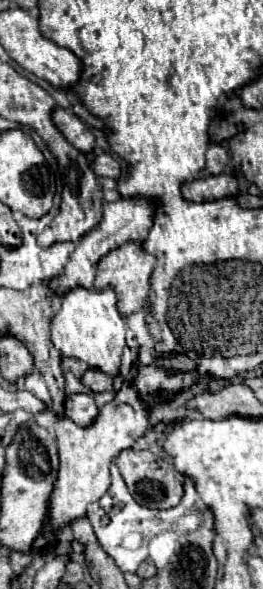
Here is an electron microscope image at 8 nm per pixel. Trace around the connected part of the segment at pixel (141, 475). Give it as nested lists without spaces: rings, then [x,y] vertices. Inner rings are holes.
[[[124,449],[118,457],[116,457],[116,465],[120,469],[120,475],[124,477],[132,497],[150,509],[170,509],[176,507],[184,495],[182,483],[176,477],[176,469],[172,465],[168,465],[166,461],[162,461],[160,457],[156,457],[152,451],[144,449],[144,451],[136,451],[136,449]]]

